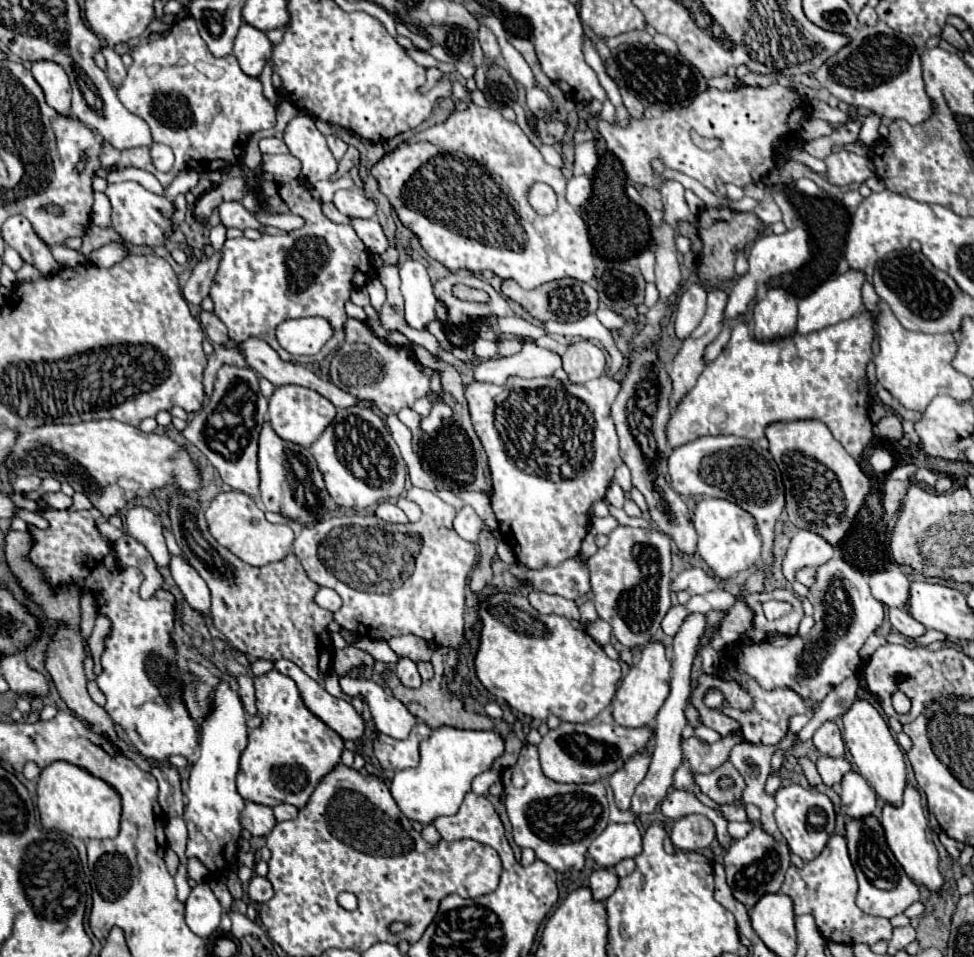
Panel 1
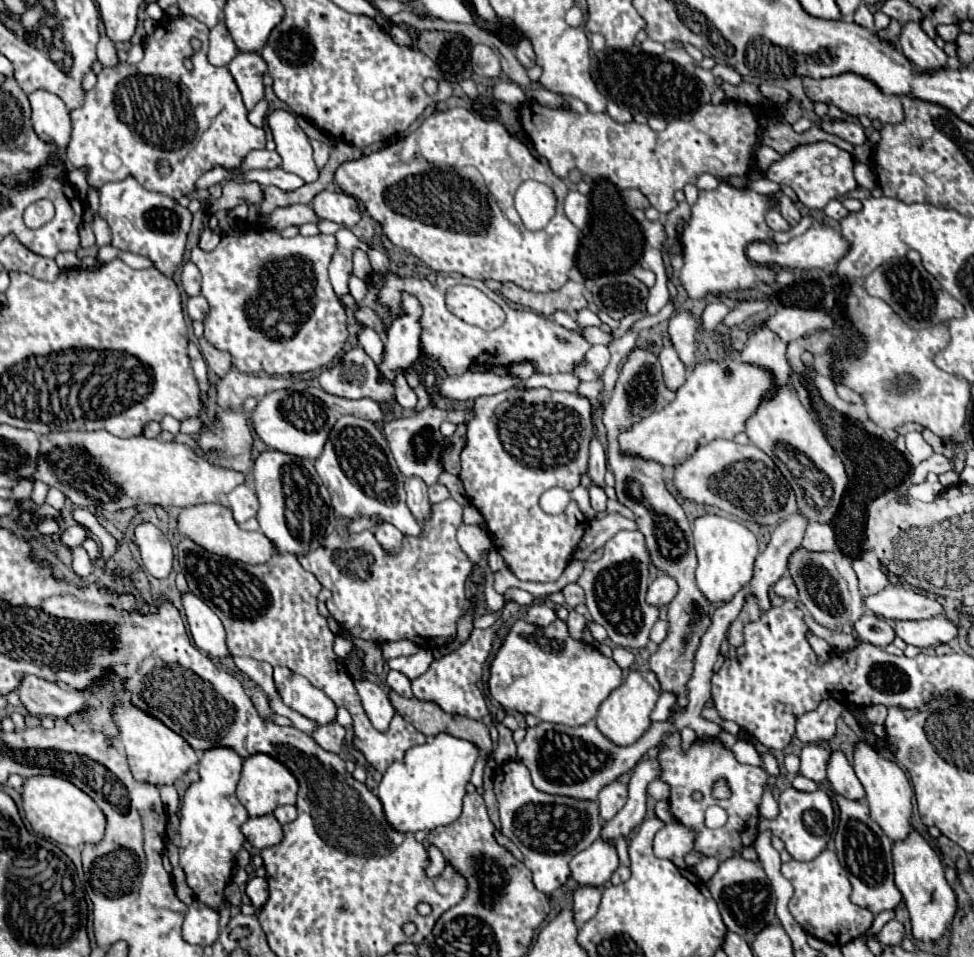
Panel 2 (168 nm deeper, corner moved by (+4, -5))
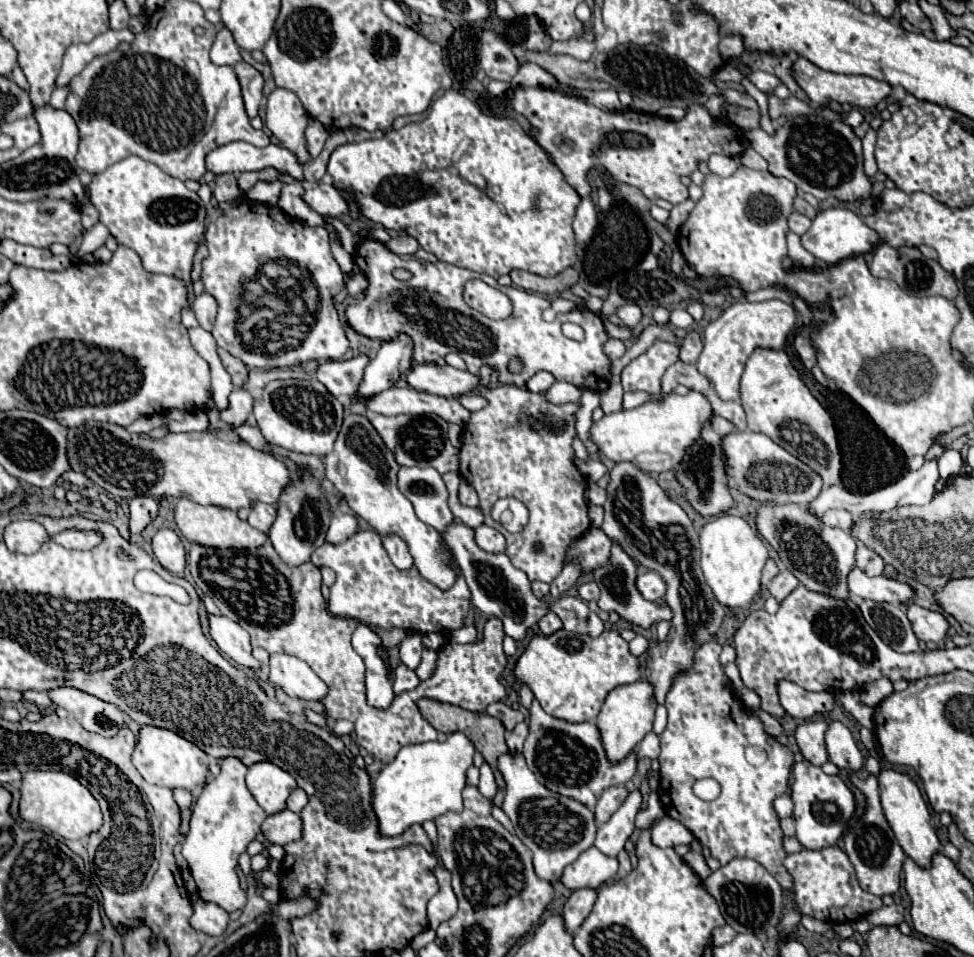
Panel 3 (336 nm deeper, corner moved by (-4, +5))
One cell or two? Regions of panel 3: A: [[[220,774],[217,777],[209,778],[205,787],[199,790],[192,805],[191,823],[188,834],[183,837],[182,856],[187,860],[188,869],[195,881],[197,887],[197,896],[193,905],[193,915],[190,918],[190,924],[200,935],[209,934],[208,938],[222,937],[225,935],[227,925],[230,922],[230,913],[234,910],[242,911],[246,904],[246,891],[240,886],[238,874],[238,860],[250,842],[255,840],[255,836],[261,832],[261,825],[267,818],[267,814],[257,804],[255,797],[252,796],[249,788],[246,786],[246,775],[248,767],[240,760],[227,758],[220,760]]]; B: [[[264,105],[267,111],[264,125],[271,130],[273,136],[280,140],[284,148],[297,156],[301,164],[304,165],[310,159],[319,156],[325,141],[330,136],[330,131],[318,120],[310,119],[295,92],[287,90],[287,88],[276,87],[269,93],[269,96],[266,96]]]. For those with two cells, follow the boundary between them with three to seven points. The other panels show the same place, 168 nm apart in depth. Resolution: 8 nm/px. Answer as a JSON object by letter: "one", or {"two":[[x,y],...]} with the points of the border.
{"A":{"two":[[197,896],[205,901],[216,903],[229,913]]},"B":{"two":[[309,118],[303,133],[304,144],[310,158]]}}

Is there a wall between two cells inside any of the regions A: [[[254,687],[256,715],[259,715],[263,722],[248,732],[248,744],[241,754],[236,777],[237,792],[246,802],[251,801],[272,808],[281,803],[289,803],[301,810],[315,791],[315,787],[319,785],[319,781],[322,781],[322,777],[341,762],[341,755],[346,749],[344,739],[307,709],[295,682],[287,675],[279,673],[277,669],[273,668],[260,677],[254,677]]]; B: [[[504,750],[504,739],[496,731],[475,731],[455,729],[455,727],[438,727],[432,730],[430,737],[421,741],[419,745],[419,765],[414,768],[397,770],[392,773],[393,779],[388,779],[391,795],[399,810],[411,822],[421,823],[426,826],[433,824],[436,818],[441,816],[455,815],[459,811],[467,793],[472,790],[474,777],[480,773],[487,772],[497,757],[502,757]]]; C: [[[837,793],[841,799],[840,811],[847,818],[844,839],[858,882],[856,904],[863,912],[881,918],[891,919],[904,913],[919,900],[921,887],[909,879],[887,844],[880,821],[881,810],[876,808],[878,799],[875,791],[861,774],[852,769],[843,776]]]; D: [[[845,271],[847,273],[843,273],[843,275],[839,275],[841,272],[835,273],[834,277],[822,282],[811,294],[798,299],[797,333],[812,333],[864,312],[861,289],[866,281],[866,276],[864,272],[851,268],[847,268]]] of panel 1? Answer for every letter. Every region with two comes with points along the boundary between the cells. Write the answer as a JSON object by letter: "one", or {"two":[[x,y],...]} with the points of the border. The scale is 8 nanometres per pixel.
{"A":"one","B":"one","C":{"two":[[876,809],[865,816],[847,819]]},"D":"one"}

